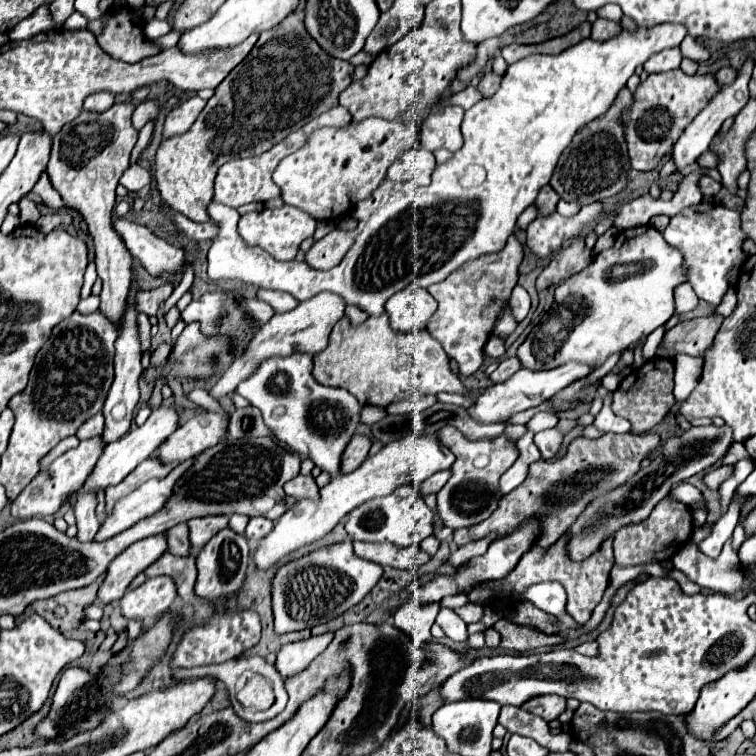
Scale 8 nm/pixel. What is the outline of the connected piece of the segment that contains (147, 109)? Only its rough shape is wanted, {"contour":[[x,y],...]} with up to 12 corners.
{"contour":[[144,100],[136,106],[132,124],[140,130],[158,116],[158,104]]}

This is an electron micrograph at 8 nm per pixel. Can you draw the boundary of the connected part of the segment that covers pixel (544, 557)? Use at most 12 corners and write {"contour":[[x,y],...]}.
{"contour":[[566,538],[532,546],[498,582],[500,608],[538,582],[560,582],[566,612],[586,624],[614,564],[612,538],[584,562],[566,556]]}

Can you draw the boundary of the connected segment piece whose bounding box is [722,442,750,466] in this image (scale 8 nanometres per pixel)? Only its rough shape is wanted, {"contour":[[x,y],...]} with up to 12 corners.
{"contour":[[734,442],[732,450],[722,458],[722,464],[736,464],[749,459],[746,448]]}

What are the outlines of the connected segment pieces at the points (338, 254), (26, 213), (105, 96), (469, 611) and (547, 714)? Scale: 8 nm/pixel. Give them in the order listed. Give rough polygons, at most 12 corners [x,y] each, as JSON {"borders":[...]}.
{"borders":[[[332,230],[306,252],[304,262],[330,270],[344,258],[358,230]],[[30,198],[20,200],[20,222],[34,224],[40,218]],[[94,92],[84,110],[104,112],[114,104],[112,92]],[[482,606],[454,608],[466,624],[482,618]],[[536,696],[522,706],[544,720],[566,710],[566,698]]]}

